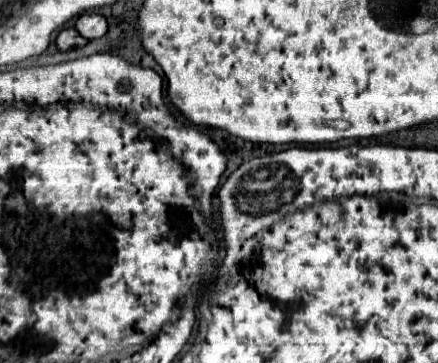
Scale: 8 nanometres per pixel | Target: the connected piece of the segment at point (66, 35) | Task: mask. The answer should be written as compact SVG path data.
M74 28L62 30L62 32L58 34L58 38L56 38L56 46L58 46L58 50L62 50L62 52L72 50L72 48L78 48L78 46L86 46L86 44L88 44L88 40L82 38Z

